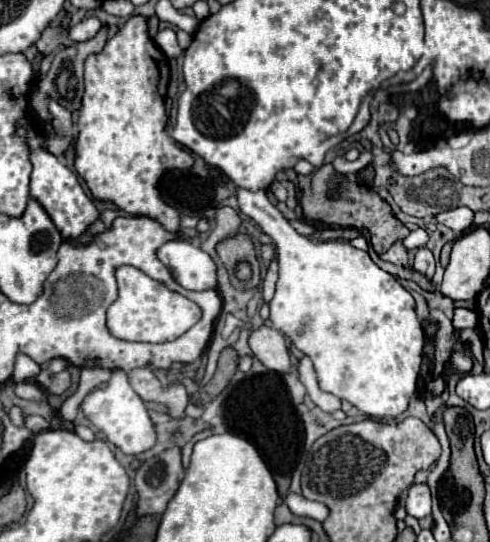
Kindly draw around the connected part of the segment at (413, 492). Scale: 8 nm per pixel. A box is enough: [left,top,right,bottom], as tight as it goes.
[406,484,432,520]

